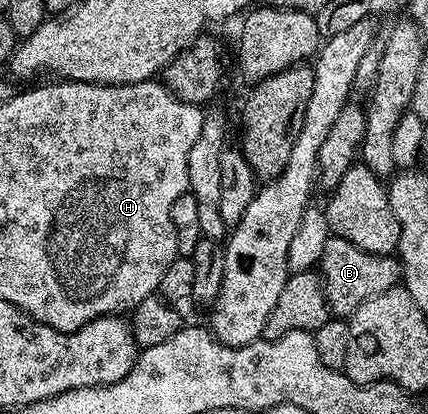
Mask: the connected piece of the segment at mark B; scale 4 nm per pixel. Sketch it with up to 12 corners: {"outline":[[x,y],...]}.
{"outline":[[334,235],[321,251],[327,308],[350,318],[401,281],[398,256]]}

